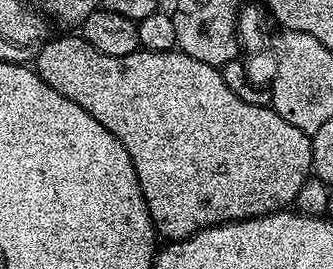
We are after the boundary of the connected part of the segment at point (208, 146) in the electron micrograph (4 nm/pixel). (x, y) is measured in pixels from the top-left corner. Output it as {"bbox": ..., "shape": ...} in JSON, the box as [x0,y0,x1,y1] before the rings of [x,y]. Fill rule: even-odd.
{"bbox":[33,35,312,242],"shape":[[[75,35],[75,37],[59,37],[56,41],[55,38],[48,40],[35,57],[33,68],[42,81],[49,83],[49,87],[53,87],[53,91],[65,95],[65,99],[69,99],[73,103],[77,103],[77,107],[89,111],[89,115],[93,115],[93,119],[97,119],[97,123],[101,123],[101,127],[105,127],[105,131],[112,133],[121,143],[121,147],[125,147],[125,151],[129,151],[129,159],[137,171],[139,186],[143,192],[151,222],[155,224],[155,232],[160,238],[167,237],[163,239],[168,242],[183,241],[203,229],[214,225],[224,225],[226,221],[247,221],[250,217],[264,217],[270,213],[286,210],[288,207],[294,206],[297,191],[301,191],[301,183],[305,183],[307,178],[312,176],[311,137],[309,134],[293,127],[293,123],[281,119],[281,115],[277,115],[274,109],[266,105],[254,105],[245,103],[245,99],[237,99],[237,95],[233,95],[233,91],[229,91],[229,87],[225,87],[222,72],[216,66],[201,63],[201,59],[193,59],[178,51],[170,53],[140,51],[133,55],[110,57],[101,55],[101,51],[97,51],[90,43],[84,41],[82,36]]]}

